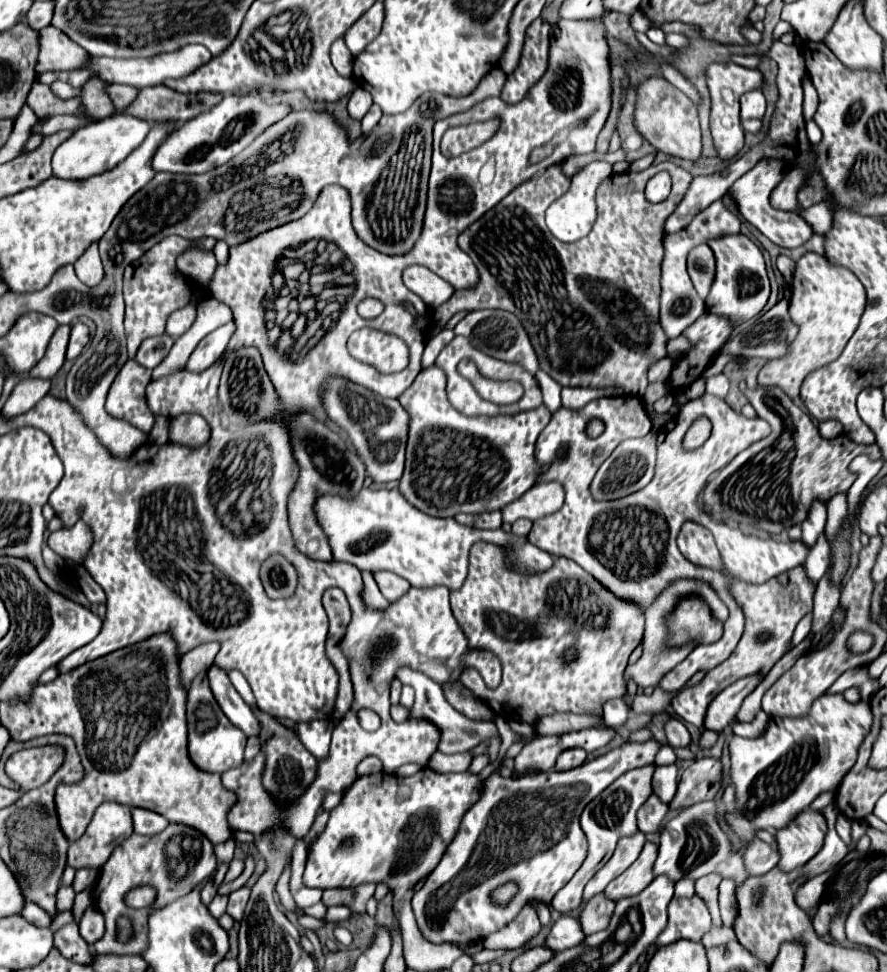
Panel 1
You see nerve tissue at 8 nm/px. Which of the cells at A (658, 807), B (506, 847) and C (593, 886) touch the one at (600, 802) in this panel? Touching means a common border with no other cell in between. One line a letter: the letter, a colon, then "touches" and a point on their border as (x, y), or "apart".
A: touches (638, 809)
B: touches (582, 829)
C: touches (585, 884)

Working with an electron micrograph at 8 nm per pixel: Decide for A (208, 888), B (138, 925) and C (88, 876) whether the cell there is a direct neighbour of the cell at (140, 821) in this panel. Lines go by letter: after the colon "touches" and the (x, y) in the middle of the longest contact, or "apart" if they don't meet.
A: apart
B: touches (153, 834)
C: apart

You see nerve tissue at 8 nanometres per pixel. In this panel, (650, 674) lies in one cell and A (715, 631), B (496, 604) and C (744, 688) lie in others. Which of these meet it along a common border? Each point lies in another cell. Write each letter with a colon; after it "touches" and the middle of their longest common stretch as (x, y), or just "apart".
A: touches (704, 600)
B: touches (644, 624)
C: apart

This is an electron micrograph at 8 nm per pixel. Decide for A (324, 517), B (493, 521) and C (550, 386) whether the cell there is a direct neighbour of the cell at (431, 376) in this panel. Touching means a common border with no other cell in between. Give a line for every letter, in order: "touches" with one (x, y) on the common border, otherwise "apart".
A: touches (419, 508)
B: touches (473, 513)
C: touches (547, 407)

